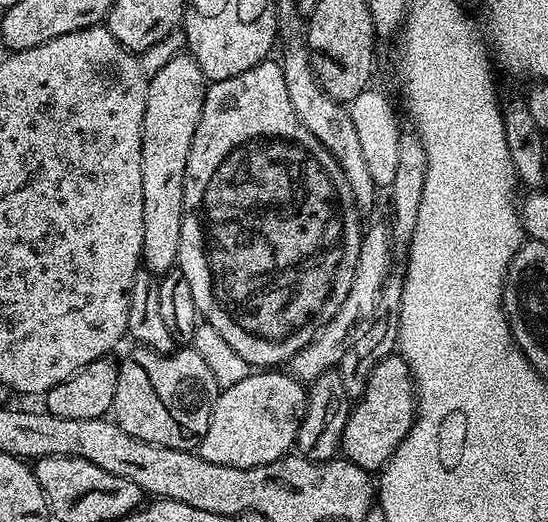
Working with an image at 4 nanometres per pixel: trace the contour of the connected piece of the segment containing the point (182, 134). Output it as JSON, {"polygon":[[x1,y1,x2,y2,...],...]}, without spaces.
{"polygon":[[191,55,175,57,150,78,146,95,146,115,142,119,142,265,147,272,163,275,177,268,184,218,184,172,190,143,202,115,206,79]]}

